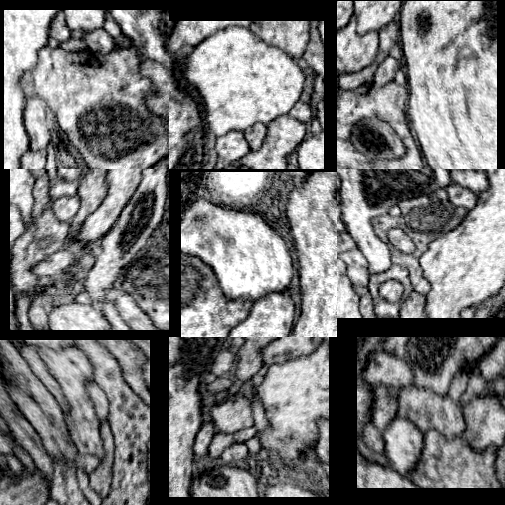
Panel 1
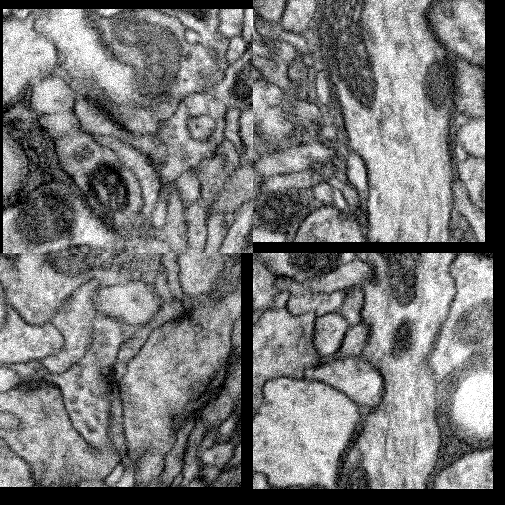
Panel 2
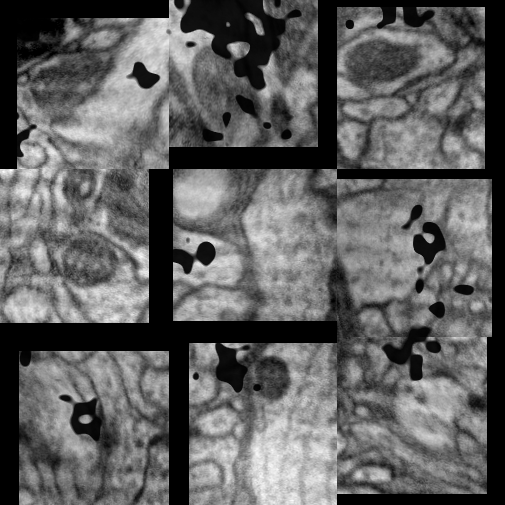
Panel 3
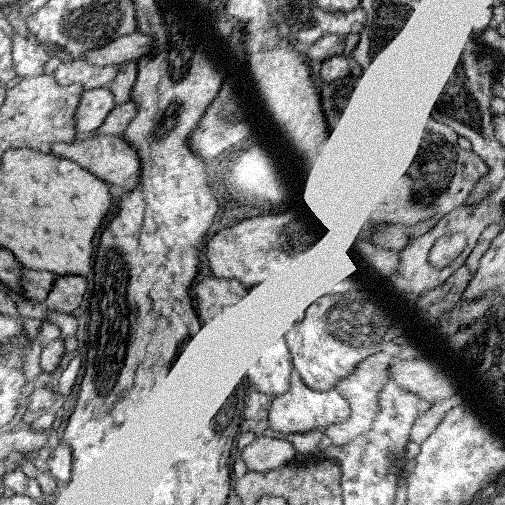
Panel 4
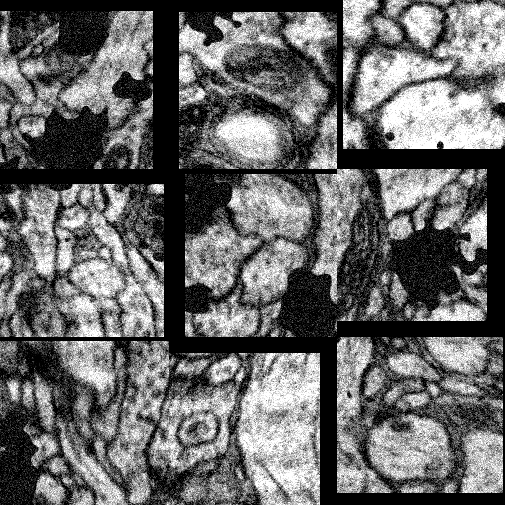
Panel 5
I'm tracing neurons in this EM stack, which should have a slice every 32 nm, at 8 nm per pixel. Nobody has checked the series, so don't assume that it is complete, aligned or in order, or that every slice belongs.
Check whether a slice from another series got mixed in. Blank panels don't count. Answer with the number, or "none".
none

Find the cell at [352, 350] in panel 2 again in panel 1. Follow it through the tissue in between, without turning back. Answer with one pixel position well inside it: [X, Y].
[372, 437]

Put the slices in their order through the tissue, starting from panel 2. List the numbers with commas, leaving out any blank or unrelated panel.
2, 4, 3, 5, 1

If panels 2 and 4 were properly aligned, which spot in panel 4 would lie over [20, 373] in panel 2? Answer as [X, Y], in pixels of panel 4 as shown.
[297, 444]

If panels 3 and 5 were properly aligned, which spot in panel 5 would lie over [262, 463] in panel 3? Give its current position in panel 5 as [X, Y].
[255, 416]

